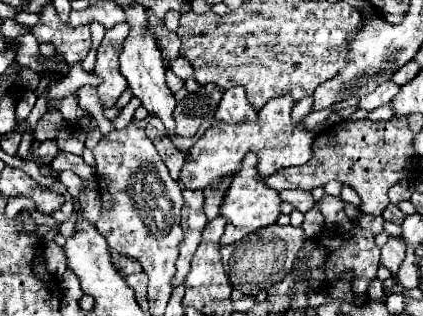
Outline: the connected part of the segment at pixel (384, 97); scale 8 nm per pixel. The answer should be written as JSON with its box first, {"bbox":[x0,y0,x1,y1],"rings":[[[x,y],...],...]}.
{"bbox":[359,82,399,110],"rings":[[[383,82],[375,92],[359,98],[359,108],[363,108],[363,110],[375,110],[379,106],[385,106],[385,104],[389,104],[393,100],[393,96],[397,94],[397,90],[399,90],[397,84]]]}

